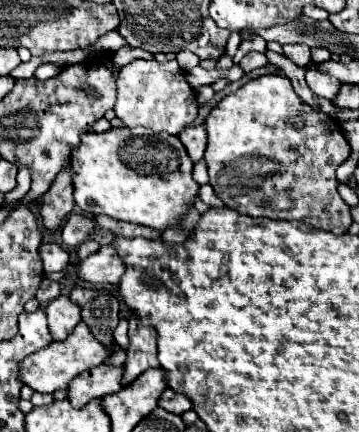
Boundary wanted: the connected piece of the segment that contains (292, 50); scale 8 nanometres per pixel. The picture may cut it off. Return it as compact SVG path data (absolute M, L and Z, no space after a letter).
M302 44L284 46L284 56L290 58L296 66L302 66L302 68L306 68L310 64L310 48L306 48Z

